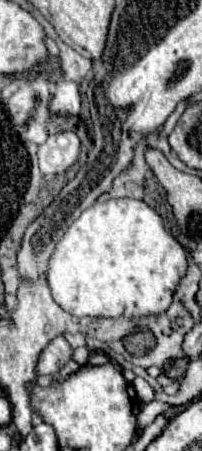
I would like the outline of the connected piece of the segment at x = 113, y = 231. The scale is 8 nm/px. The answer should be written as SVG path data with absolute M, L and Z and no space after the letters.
M110 198L92 204L68 226L48 260L46 280L52 290L52 298L74 316L142 318L168 310L186 266L186 250L164 228L156 210L152 210L144 200Z

